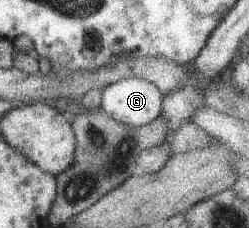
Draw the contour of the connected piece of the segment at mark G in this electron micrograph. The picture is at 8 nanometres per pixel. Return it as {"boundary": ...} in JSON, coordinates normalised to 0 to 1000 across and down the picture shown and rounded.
{"boundary":[[[502,342],[410,390],[398,478],[466,535],[570,553],[647,504],[655,412],[594,355]]]}

